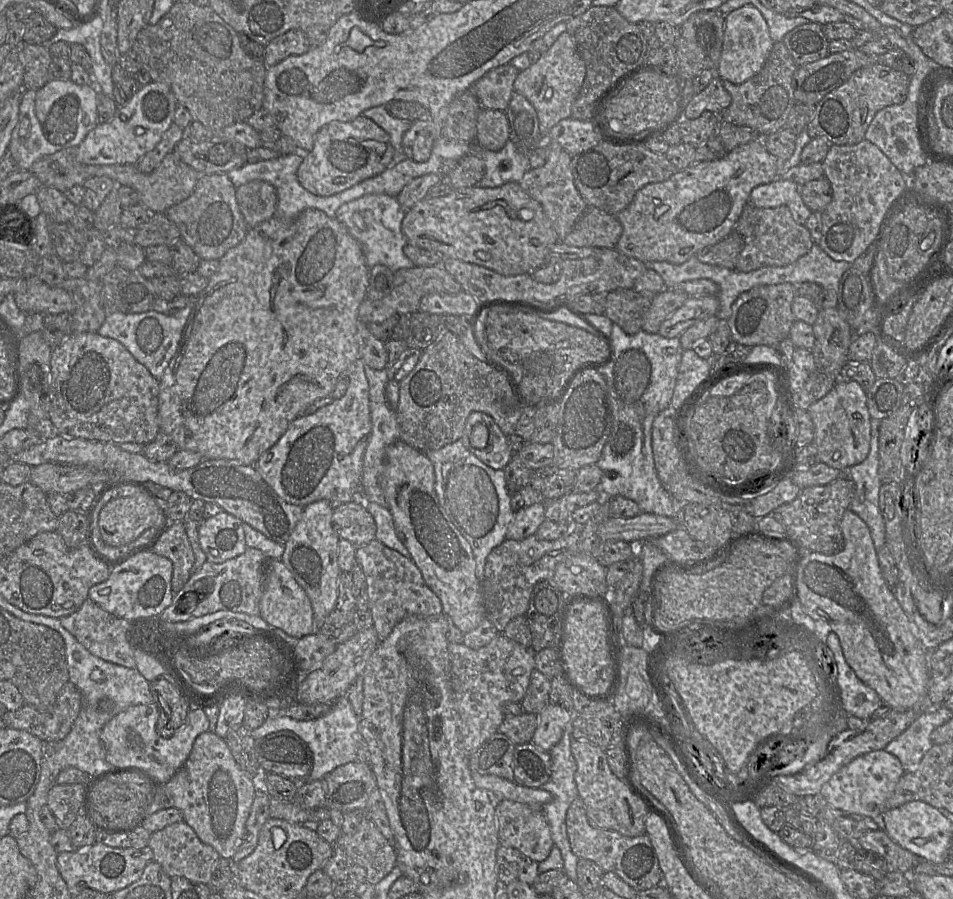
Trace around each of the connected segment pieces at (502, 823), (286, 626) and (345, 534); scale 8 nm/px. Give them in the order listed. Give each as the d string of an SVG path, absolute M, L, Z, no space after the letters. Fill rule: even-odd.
M506 799L495 801L499 844L519 850L525 858L544 861L554 842L540 809Z
M267 559L265 561L265 578L259 609L259 615L271 627L282 629L290 636L300 639L316 632L311 601L281 560Z
M350 501L334 507L332 526L340 539L350 541L356 548L376 539L376 524L372 515L360 503Z

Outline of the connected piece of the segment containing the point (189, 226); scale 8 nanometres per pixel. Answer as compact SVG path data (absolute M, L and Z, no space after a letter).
M226 173L200 175L192 194L164 212L201 260L219 260L249 229L237 203L236 189Z

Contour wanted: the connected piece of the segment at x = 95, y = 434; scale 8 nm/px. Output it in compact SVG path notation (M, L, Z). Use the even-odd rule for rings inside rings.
M97 332L70 334L52 350L48 414L53 432L58 435L117 445L125 442L148 444L160 432L159 391L159 380L116 339L103 337Z

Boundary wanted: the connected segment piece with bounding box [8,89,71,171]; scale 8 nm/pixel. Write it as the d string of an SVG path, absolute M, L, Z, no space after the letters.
M22 90L19 120L8 146L8 154L13 158L17 170L30 171L37 160L64 148L71 148L51 144L46 139L43 127L35 113L36 91Z

